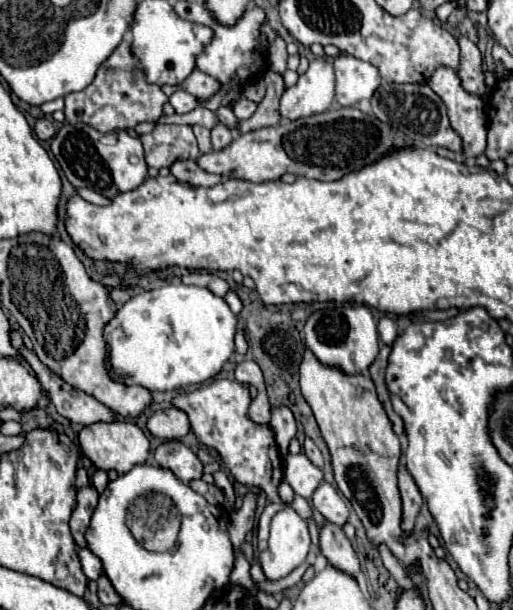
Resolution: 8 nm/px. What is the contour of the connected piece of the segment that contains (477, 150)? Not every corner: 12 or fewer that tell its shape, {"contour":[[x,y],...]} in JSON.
{"contour":[[437,68],[427,84],[447,106],[463,158],[487,146],[483,100],[463,90],[453,68]]}

